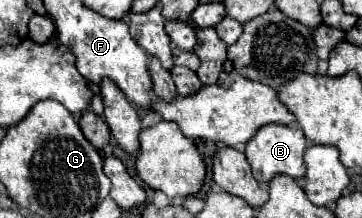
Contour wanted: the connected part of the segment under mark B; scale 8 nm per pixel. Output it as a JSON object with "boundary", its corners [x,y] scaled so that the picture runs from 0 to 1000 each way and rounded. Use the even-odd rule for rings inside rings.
{"boundary":[[[735,569],[680,651],[680,725],[696,761],[696,798],[707,807],[718,844],[746,835],[762,798],[834,817],[840,807],[840,743],[834,743],[840,688],[845,688],[845,633],[834,596],[818,578],[779,578],[779,569]]]}

